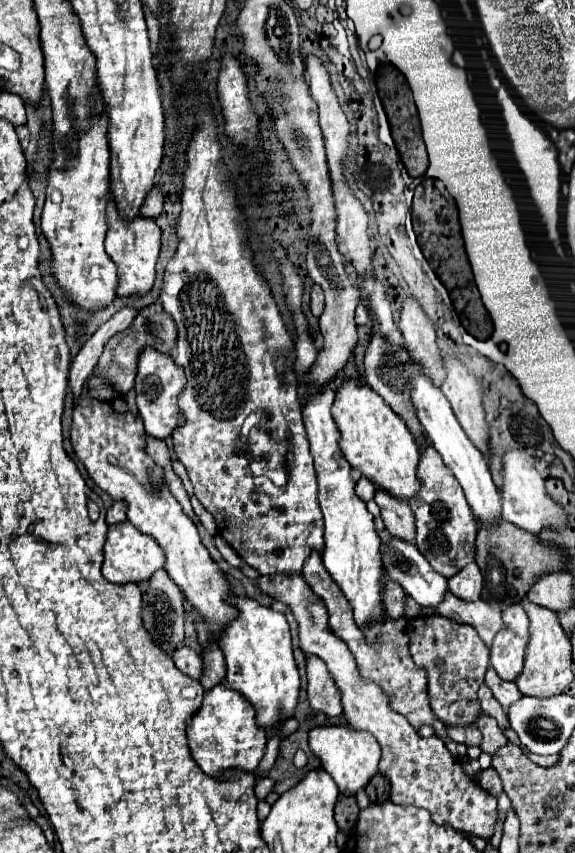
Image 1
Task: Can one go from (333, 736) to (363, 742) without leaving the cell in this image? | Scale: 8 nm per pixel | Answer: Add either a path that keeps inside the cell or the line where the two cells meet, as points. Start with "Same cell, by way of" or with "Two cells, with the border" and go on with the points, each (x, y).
Same cell, by way of (338, 731), (349, 735)

